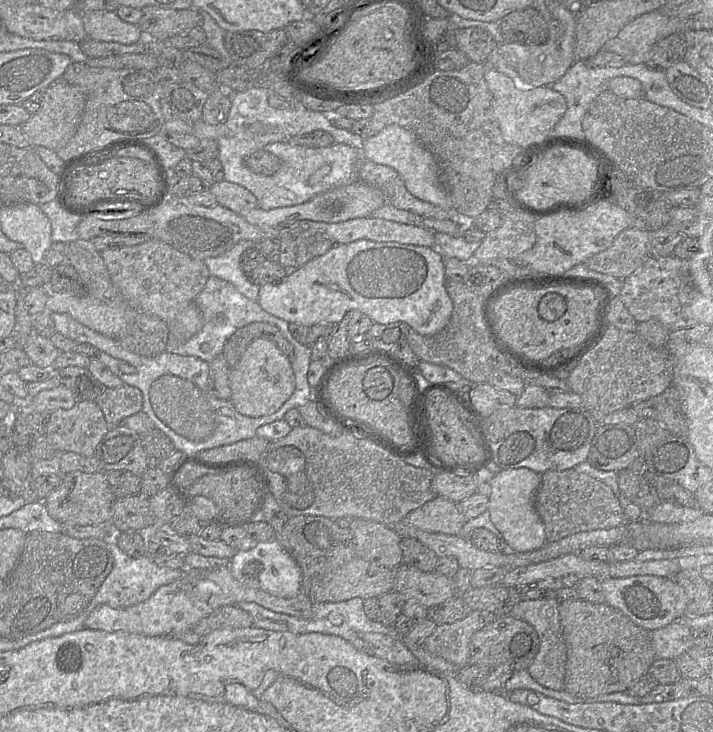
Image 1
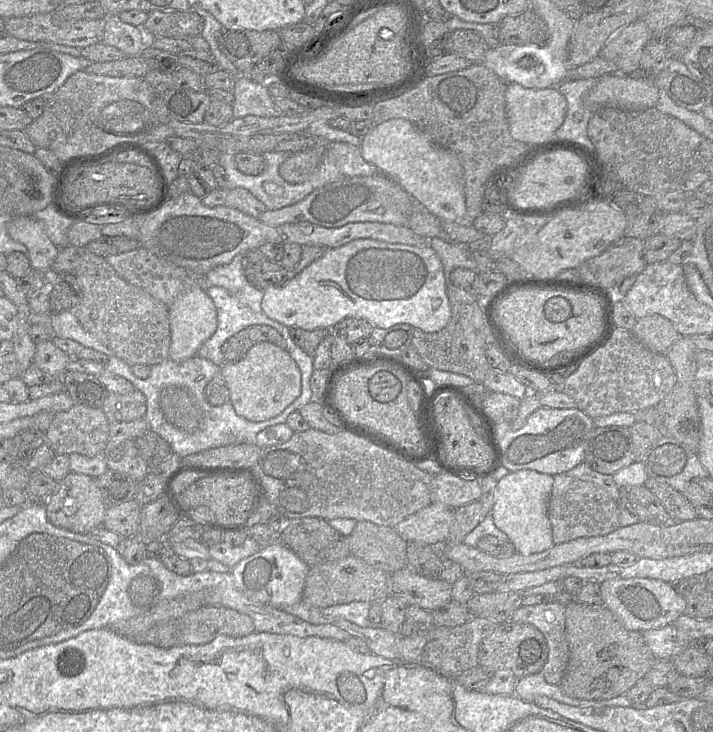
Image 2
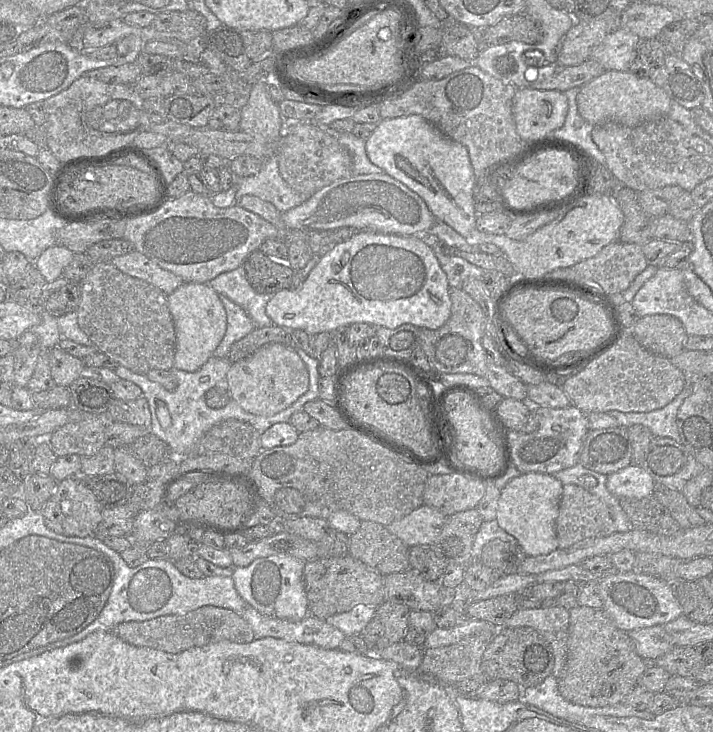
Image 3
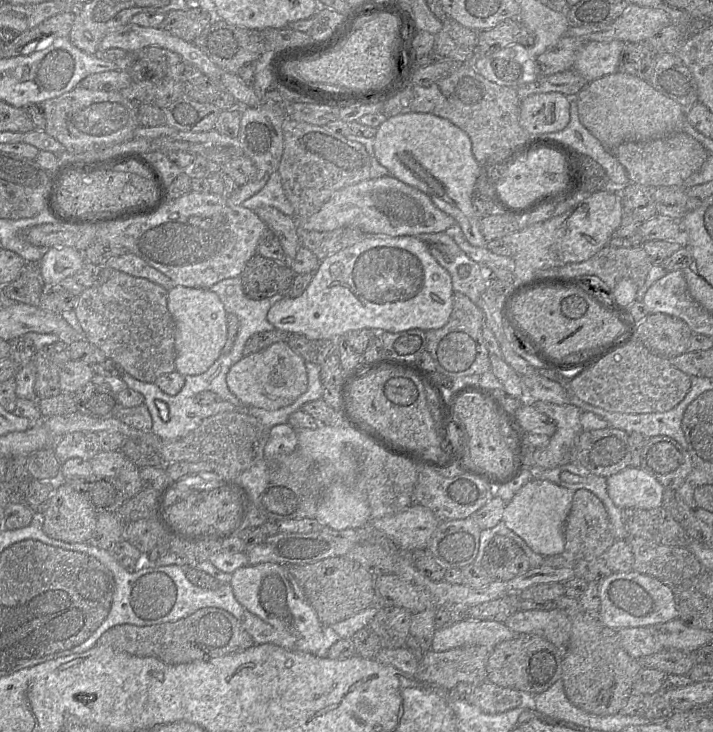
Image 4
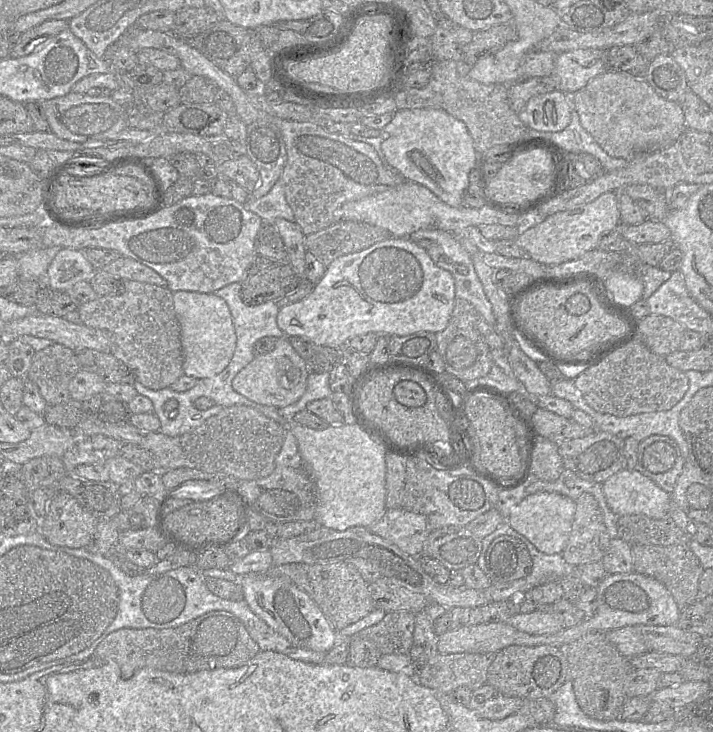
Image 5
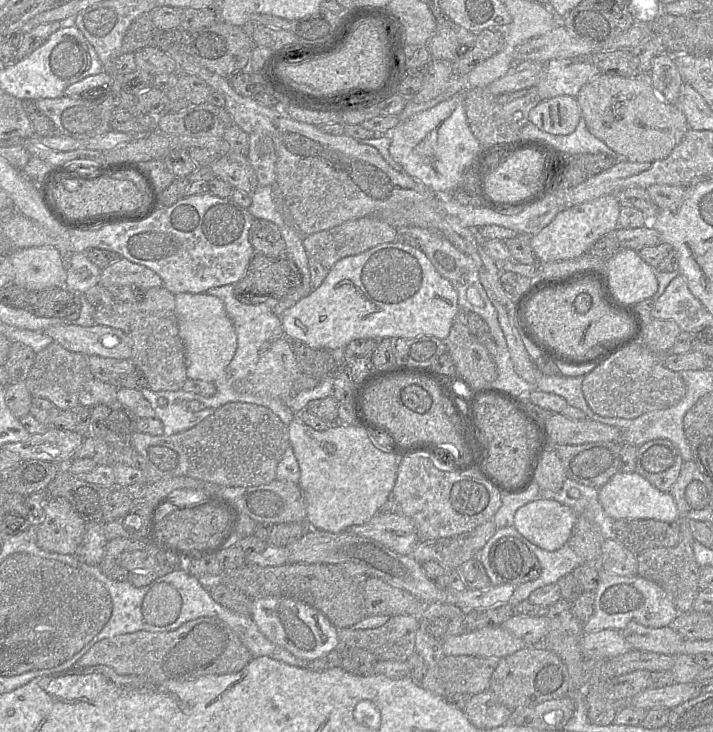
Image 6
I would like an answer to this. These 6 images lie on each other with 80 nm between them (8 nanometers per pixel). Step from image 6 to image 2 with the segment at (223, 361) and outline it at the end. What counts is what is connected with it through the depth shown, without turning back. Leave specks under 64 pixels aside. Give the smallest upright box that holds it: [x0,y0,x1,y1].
[169,287,218,362]

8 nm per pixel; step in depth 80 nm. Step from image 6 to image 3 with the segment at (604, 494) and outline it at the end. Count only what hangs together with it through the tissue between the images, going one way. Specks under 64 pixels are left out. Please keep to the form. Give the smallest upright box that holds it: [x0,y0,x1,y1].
[607,464,654,499]

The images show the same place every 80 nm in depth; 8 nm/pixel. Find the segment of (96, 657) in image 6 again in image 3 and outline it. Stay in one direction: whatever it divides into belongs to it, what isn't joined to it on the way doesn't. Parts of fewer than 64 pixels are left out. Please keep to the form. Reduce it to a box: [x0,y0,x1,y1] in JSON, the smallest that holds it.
[105,606,256,654]

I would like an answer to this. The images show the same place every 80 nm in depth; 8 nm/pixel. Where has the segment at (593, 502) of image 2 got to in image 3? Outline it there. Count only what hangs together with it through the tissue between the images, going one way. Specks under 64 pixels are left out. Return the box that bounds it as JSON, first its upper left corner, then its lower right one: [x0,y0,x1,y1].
[556,484,615,549]

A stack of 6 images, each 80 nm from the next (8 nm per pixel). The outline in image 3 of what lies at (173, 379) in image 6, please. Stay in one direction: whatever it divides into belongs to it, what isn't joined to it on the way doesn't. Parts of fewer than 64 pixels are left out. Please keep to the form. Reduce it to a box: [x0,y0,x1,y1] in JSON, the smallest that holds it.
[75,262,176,375]

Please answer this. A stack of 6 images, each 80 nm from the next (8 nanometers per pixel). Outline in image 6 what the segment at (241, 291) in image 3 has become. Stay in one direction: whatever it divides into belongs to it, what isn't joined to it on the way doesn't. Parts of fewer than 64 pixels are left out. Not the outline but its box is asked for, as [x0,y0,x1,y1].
[205,285,285,393]

